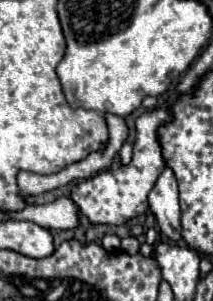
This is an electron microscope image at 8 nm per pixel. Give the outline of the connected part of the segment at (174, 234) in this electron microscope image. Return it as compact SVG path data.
M165 169L157 177L149 193L149 207L157 217L157 225L161 233L167 235L169 239L181 239L179 191L177 191L177 179L173 177L171 169Z

